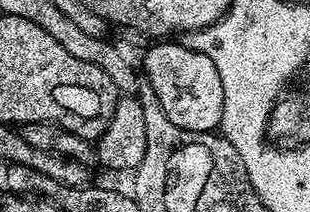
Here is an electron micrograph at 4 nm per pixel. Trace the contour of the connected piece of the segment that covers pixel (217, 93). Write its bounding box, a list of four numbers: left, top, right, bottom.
[145,39,224,134]

